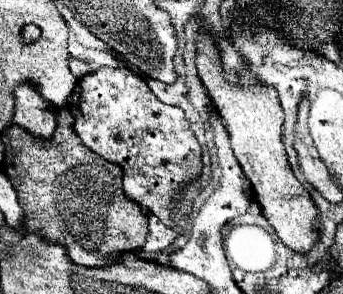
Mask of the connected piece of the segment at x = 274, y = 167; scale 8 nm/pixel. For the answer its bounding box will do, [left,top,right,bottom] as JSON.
[198,34,318,254]

